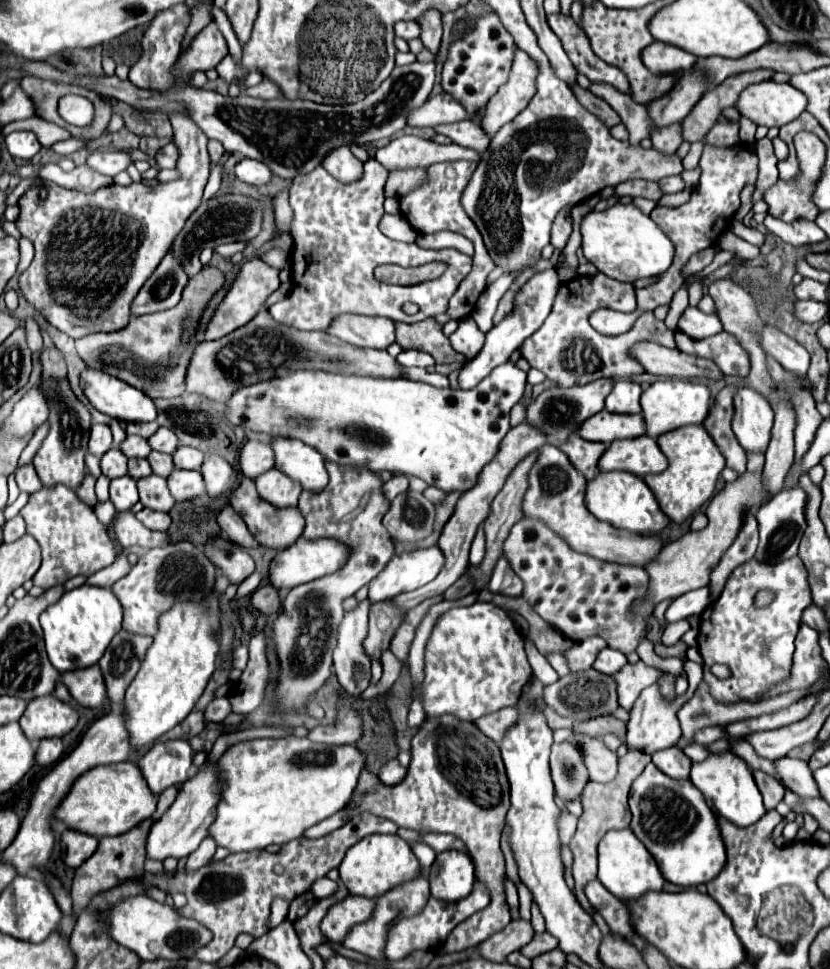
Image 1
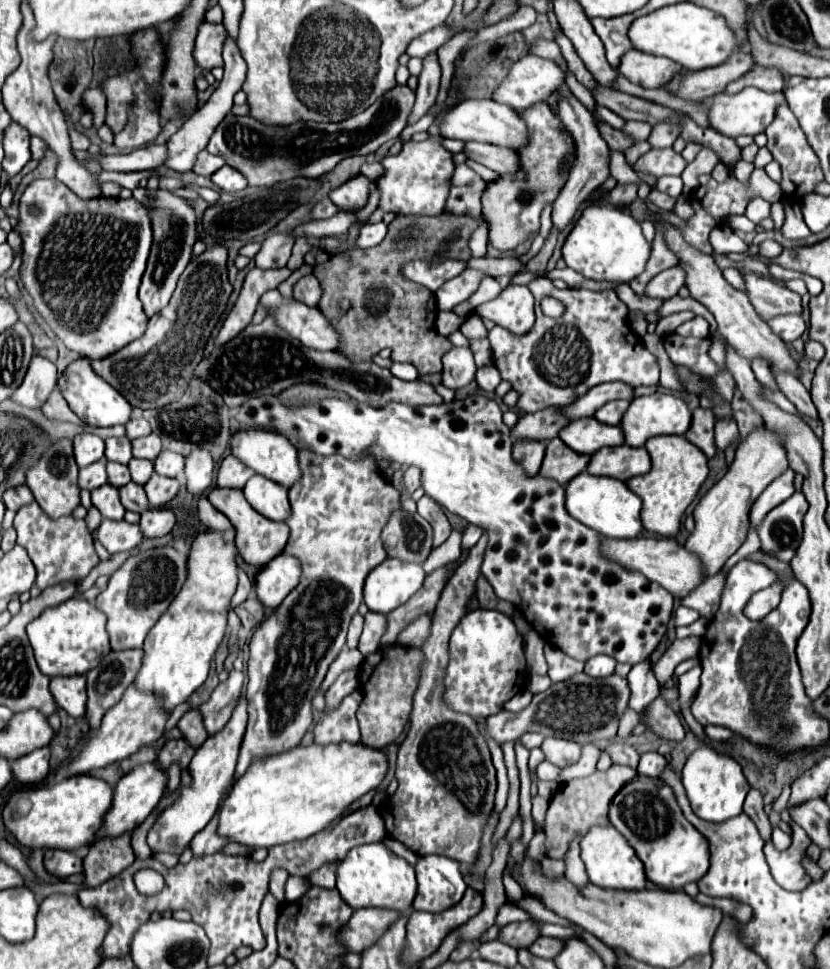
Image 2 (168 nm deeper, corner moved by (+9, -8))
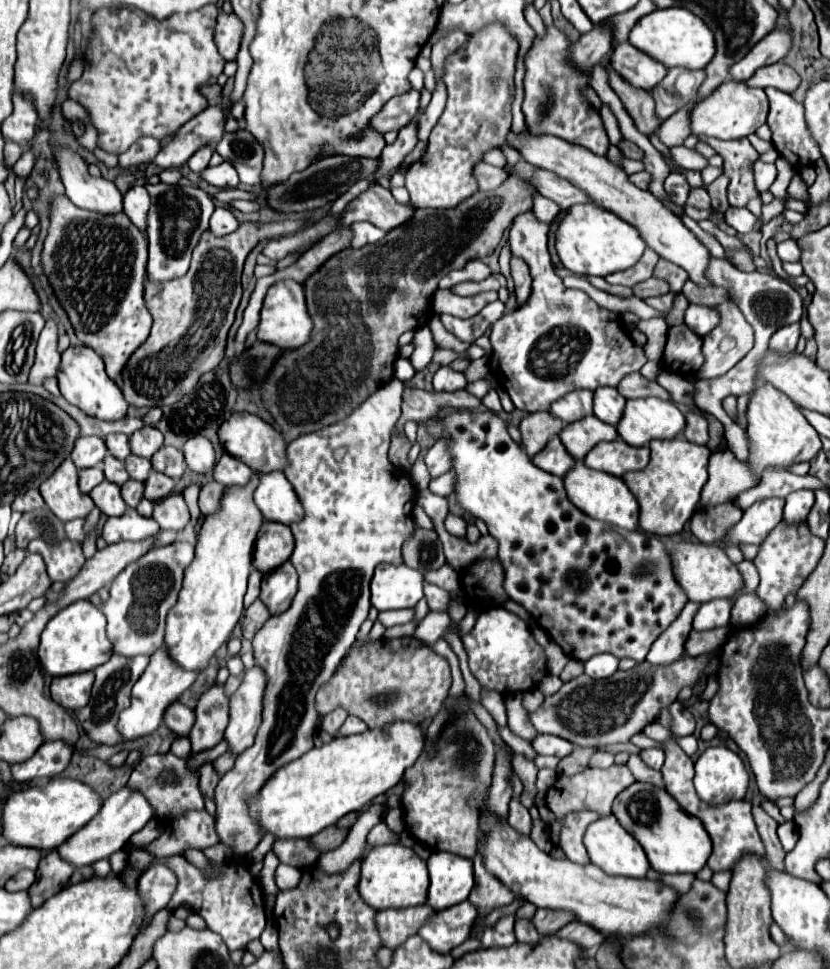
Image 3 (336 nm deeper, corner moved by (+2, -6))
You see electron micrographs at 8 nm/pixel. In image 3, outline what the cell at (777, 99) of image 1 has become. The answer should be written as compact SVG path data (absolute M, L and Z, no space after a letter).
M723 82L709 98L705 98L705 102L697 102L697 106L693 108L693 134L715 136L721 140L747 138L765 124L767 112L769 100L763 88L749 88L745 86L745 82Z

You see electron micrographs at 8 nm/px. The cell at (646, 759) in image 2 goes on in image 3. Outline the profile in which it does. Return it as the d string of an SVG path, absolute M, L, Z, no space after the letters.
M649 748L649 750L643 750L641 752L641 758L645 760L647 766L651 766L655 770L661 770L661 766L665 762L665 752L659 750L659 748Z

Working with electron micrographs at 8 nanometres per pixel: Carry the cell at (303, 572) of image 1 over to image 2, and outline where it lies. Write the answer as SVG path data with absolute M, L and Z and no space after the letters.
M280 554L256 576L256 594L266 608L276 608L300 580L300 562L294 556Z

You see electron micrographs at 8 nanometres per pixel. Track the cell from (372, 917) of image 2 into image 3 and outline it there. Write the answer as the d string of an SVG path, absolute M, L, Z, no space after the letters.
M427 904L377 912L375 924L381 936L381 944L393 950L405 938L409 938L409 934L417 934L417 930L425 924L425 918L429 918L429 914L433 914L433 908L429 908Z

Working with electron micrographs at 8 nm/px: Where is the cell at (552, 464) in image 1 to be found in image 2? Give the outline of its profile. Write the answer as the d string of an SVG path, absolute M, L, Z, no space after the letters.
M602 538L602 552L610 560L616 560L620 566L628 570L638 570L648 580L658 582L678 600L688 596L694 588L698 588L706 580L706 576L702 576L702 564L698 564L698 556L686 552L686 548L680 546L674 538L632 538L632 540Z

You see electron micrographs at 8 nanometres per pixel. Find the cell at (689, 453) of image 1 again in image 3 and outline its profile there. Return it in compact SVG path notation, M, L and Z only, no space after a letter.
M685 438L653 440L649 444L651 460L645 470L623 474L625 484L639 500L639 526L655 536L679 534L685 522L695 512L703 484L707 482L707 462L711 450L707 446L693 444Z

